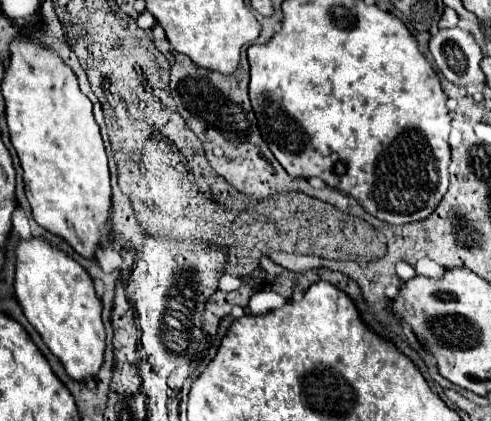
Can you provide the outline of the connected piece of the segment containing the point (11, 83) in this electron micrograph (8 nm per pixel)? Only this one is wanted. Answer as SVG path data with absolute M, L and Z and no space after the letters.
M16 38L10 46L10 66L2 82L6 100L6 122L12 146L24 168L26 196L32 206L34 220L48 232L66 240L82 258L94 258L98 246L112 238L110 220L110 172L102 144L100 128L92 116L92 102L78 88L74 72L48 46L34 40Z

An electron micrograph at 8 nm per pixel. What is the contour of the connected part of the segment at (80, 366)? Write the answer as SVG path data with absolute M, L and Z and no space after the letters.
M42 238L20 240L16 258L14 290L28 322L38 330L48 350L62 362L72 380L84 382L96 378L104 364L106 328L102 324L102 304L96 298L92 278L76 260L52 248Z

